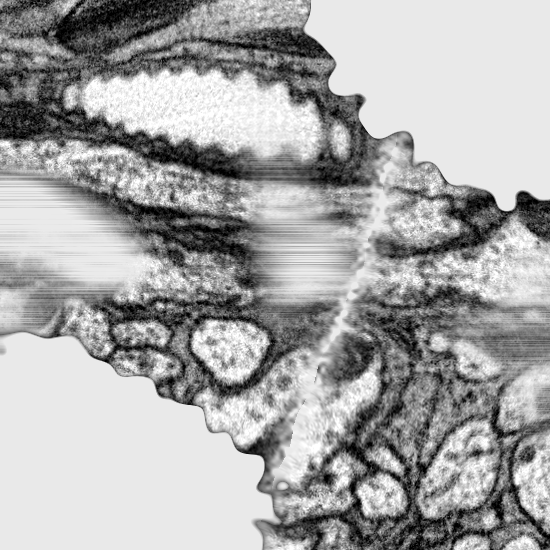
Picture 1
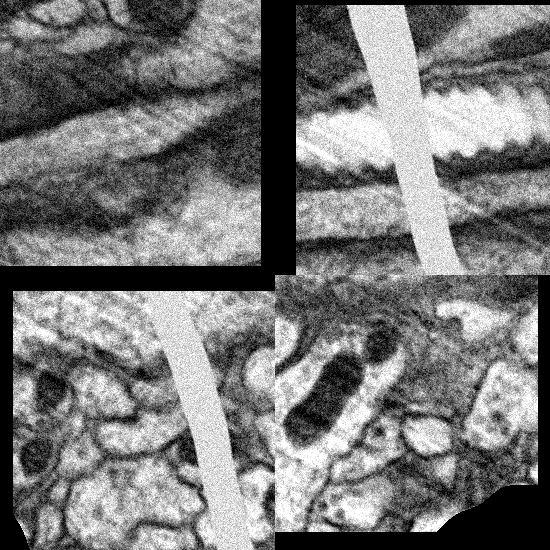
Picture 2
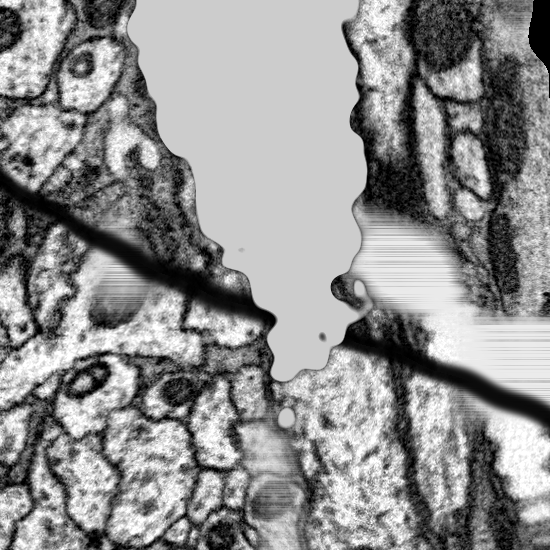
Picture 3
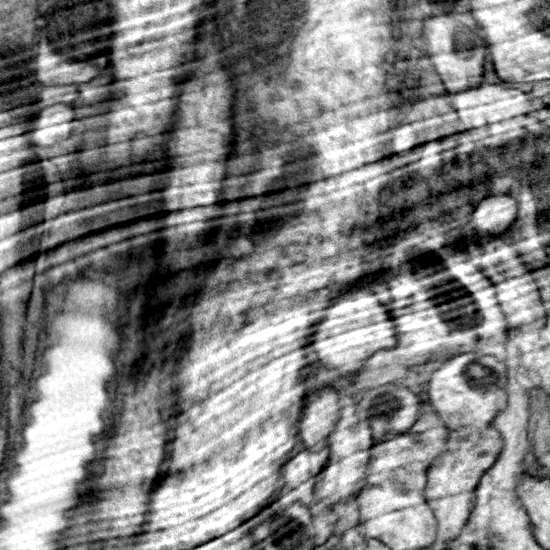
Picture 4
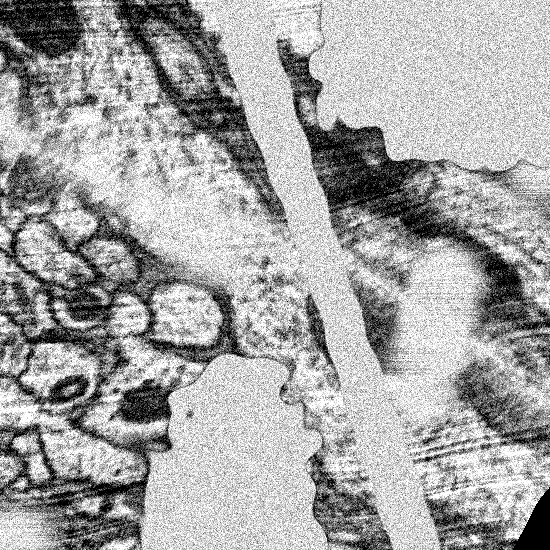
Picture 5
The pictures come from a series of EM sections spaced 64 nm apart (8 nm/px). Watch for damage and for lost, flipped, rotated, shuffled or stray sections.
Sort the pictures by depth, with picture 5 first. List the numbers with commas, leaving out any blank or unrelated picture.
5, 4, 3, 2, 1

